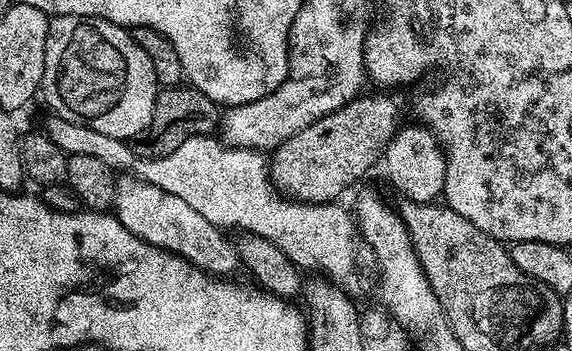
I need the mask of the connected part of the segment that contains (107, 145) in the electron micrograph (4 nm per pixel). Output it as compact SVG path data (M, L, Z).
M49 115L43 125L43 132L66 155L92 155L107 163L115 171L128 171L132 176L143 179L155 187L167 191L167 195L175 195L189 204L194 211L199 211L207 223L216 225L222 231L241 229L242 234L253 234L269 240L286 253L287 259L297 265L301 271L313 275L320 275L333 283L346 283L357 273L357 245L359 234L354 214L349 213L341 203L328 205L312 205L306 201L295 201L273 188L273 181L269 178L269 162L264 152L255 149L240 149L234 145L226 145L216 136L192 137L187 143L182 143L171 155L162 157L138 157L133 152L132 144L115 139L111 135L103 135L100 131L91 131L91 127L71 123L67 119L56 115Z

